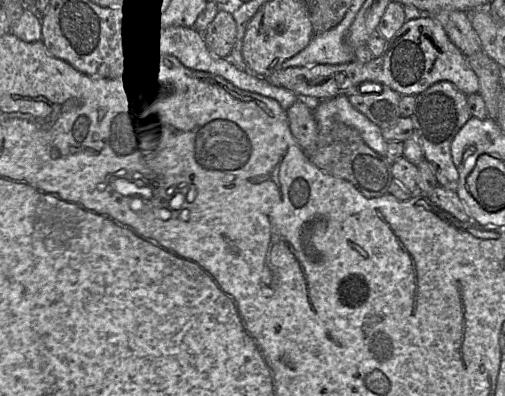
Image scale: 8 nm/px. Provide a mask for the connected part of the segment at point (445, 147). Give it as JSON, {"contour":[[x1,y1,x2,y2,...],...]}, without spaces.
{"contour":[[449,81,437,82,416,95,416,105,411,118,424,158,434,168,438,185,455,192,458,187,459,174,452,159,451,143,470,117,467,96]]}

